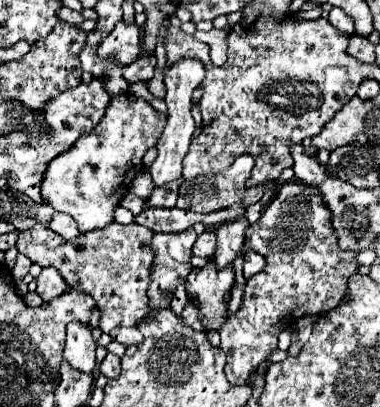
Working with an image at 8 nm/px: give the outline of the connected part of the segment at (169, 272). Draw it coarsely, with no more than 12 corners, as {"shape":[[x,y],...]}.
{"shape":[[194,229],[158,233],[150,303],[168,309],[192,271]]}

